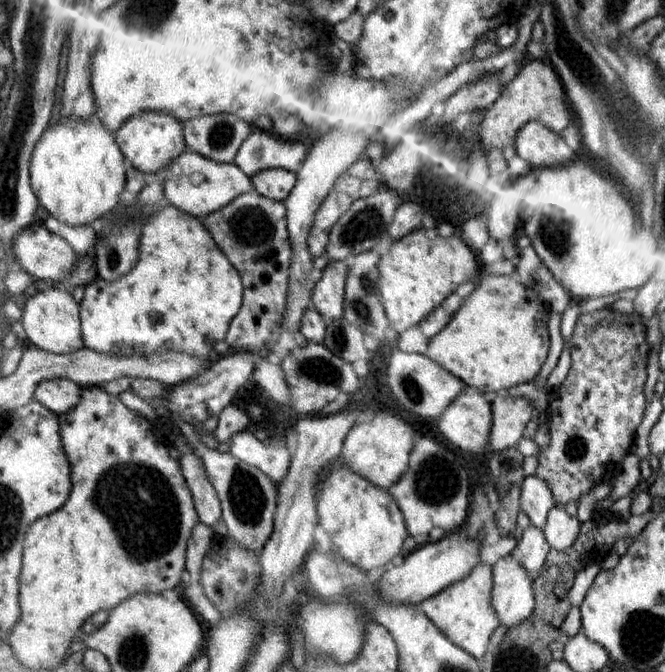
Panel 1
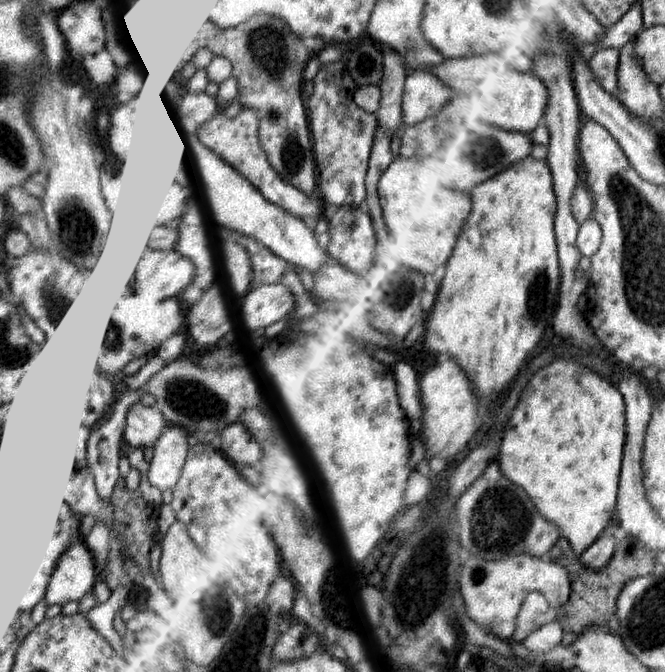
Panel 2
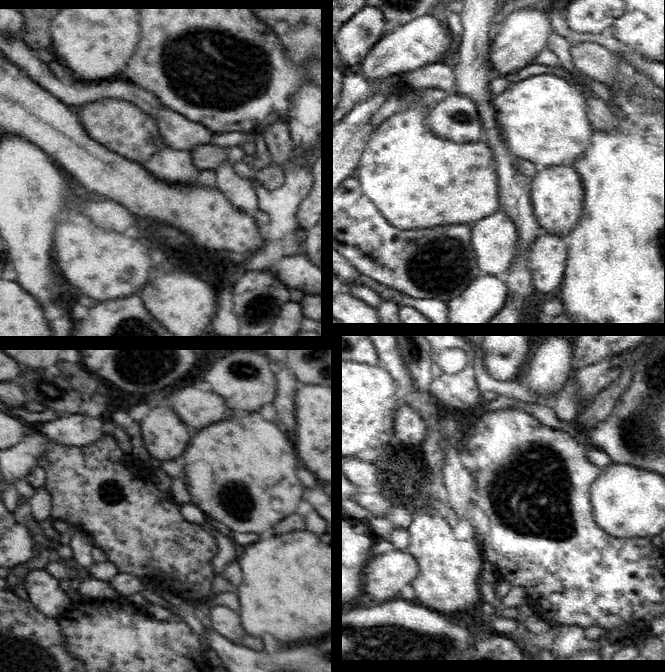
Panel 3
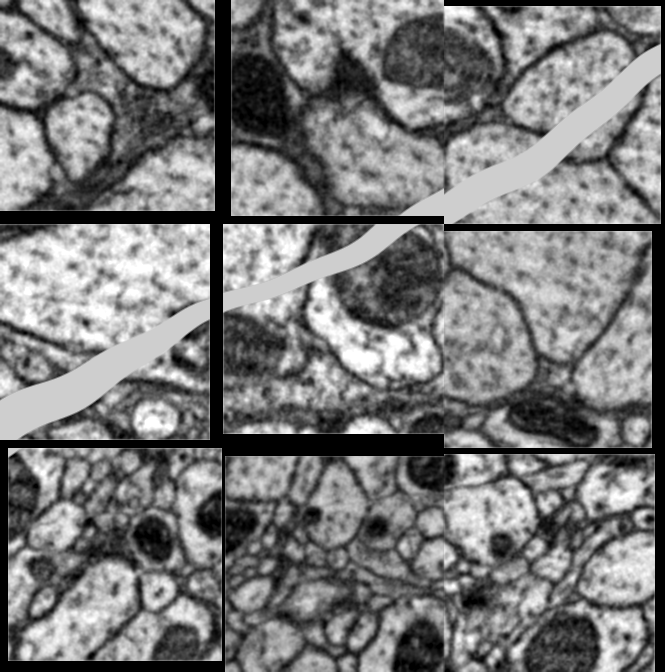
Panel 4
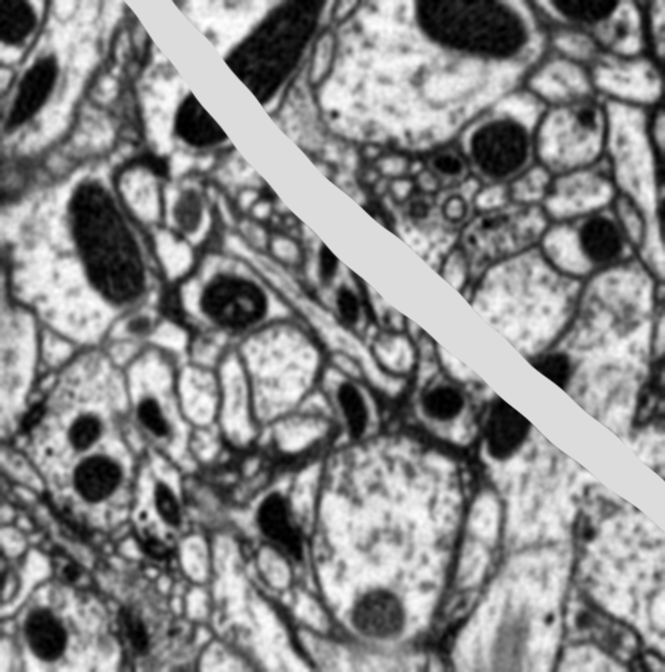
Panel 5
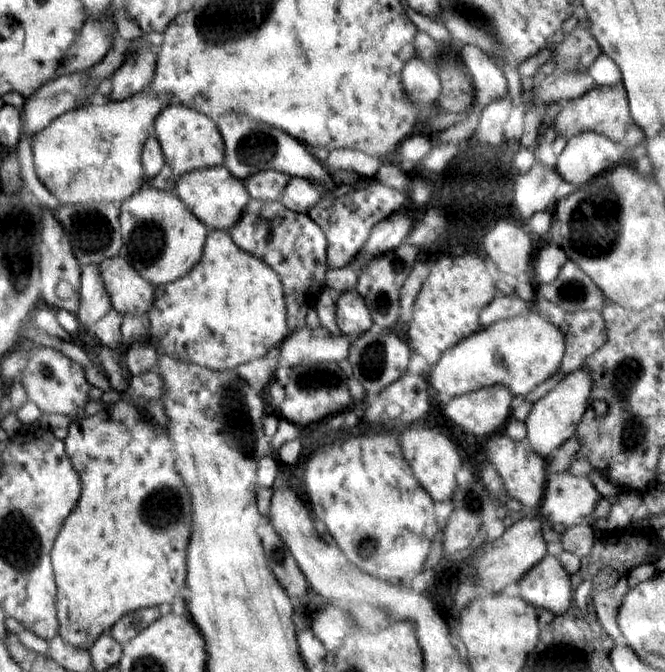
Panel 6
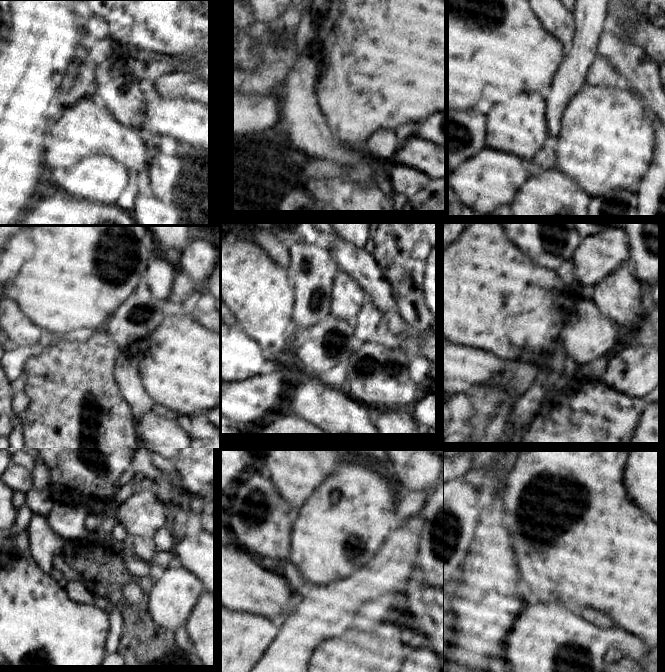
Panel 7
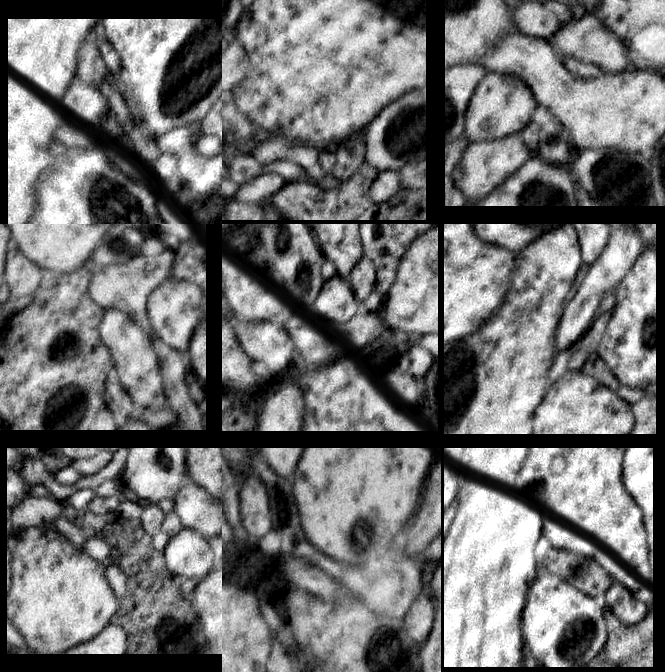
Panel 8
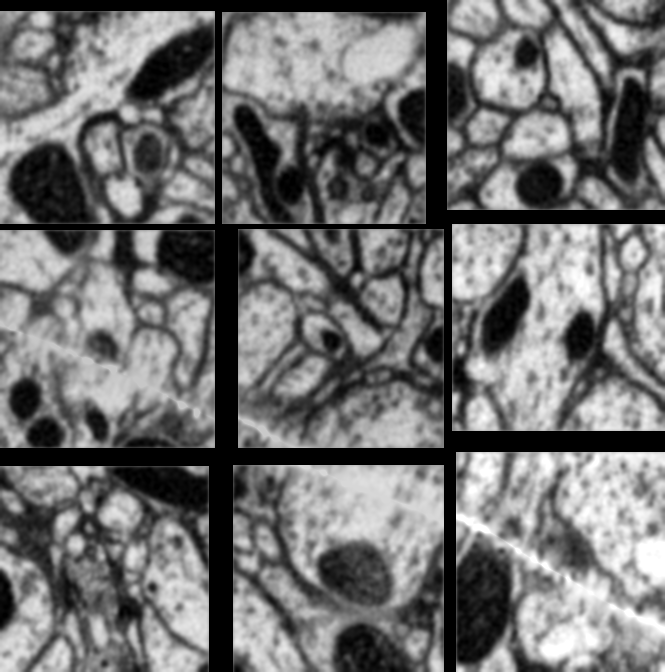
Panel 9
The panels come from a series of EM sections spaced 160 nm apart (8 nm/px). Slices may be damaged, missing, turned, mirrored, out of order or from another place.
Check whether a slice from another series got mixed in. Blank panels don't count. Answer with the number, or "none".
4

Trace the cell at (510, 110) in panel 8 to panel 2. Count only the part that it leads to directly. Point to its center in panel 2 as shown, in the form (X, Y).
(472, 9)

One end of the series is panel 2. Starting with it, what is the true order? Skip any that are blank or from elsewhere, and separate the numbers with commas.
2, 9, 5, 8, 6, 7, 1, 3

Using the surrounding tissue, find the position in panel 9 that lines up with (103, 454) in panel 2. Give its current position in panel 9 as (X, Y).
(63, 529)

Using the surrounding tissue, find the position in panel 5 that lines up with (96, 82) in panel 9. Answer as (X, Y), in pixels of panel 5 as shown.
(137, 116)

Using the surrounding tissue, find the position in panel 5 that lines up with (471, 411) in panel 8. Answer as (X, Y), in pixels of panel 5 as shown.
(524, 469)

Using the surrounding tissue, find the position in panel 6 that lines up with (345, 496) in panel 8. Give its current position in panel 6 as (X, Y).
(385, 515)

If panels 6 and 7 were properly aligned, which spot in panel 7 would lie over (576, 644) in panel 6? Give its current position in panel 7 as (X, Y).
(145, 644)

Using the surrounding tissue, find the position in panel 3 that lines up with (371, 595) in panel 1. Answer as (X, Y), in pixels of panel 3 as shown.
(53, 251)

